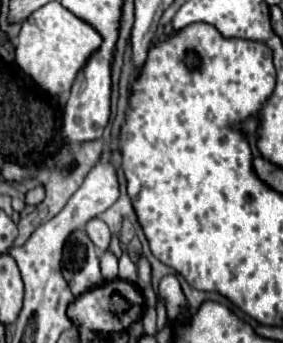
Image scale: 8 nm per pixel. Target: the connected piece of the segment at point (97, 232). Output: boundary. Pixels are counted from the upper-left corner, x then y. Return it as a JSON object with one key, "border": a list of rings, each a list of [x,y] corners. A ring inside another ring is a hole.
{"border":[[[93,217],[93,219],[89,219],[89,221],[87,221],[85,231],[87,231],[87,235],[91,237],[91,241],[95,243],[95,247],[97,247],[97,249],[105,251],[105,249],[109,247],[111,233],[109,233],[109,227],[107,227],[107,223],[105,223],[105,221],[101,221],[101,219]]]}

